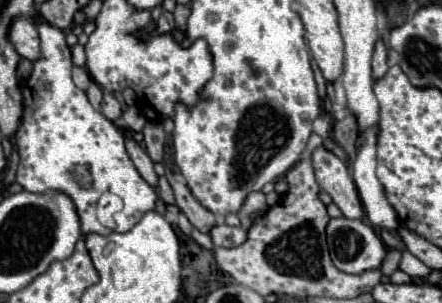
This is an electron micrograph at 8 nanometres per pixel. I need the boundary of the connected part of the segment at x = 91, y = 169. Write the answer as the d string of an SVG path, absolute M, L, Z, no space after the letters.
M36 24L36 30L40 34L40 50L42 52L40 52L40 58L34 62L34 68L32 68L28 80L22 86L24 118L22 118L22 124L16 132L16 146L18 146L18 154L20 154L16 182L24 190L34 192L34 194L56 190L56 192L64 192L66 196L70 196L76 206L76 212L80 218L80 228L82 228L84 236L88 236L92 232L108 236L112 232L110 228L106 228L98 222L96 200L104 192L114 192L124 200L124 208L116 216L116 230L128 232L148 210L156 208L158 194L156 194L154 186L150 186L146 180L142 180L142 176L134 168L134 164L124 148L124 136L120 134L120 130L108 118L104 118L100 112L96 112L92 108L84 90L74 86L74 82L70 78L72 56L70 56L70 48L64 40L64 34L58 28L54 28L52 24Z

